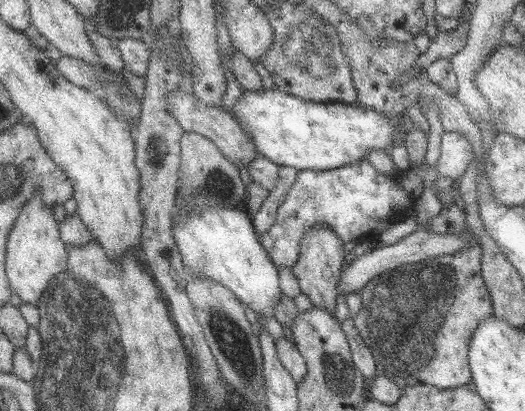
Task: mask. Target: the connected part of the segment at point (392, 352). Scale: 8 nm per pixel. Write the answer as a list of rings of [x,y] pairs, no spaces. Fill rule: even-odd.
[[[466,222],[459,235],[472,245],[461,253],[424,259],[423,262],[404,264],[395,270],[377,275],[361,294],[361,310],[354,316],[355,327],[372,351],[374,360],[393,375],[412,376],[419,383],[441,389],[461,387],[472,381],[470,343],[478,323],[494,315],[492,297],[482,277],[482,246],[478,235],[467,231]]]

